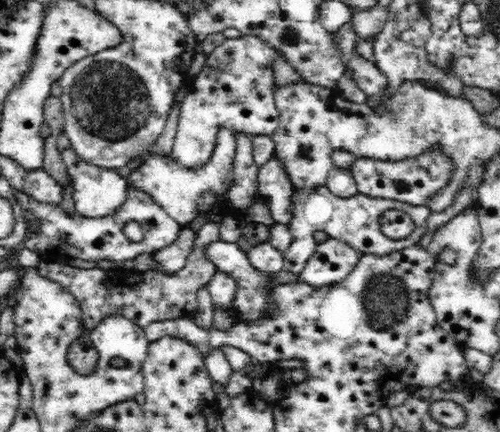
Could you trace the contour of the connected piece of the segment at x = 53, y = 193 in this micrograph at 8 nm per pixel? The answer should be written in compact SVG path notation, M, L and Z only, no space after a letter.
M35 169L24 179L23 191L27 193L34 202L60 208L62 204L62 192L65 187L58 184L52 176L48 176L42 169Z

